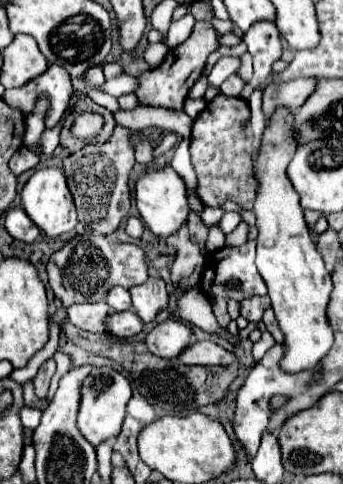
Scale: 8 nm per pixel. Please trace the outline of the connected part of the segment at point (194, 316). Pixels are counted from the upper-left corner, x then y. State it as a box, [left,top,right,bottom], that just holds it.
[170,285,240,345]

